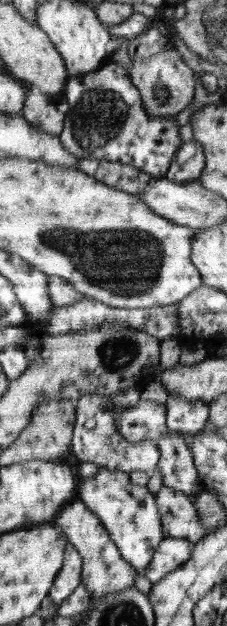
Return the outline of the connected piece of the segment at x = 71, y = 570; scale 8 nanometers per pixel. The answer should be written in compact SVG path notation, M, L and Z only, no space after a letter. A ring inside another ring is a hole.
M72 543L65 546L63 565L52 586L47 600L54 605L62 604L80 584L83 584L83 557Z

